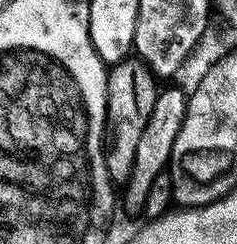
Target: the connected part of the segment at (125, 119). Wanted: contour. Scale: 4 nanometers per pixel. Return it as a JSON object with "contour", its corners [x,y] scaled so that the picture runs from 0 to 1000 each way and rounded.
{"contour":[[[540,230],[519,250],[485,258],[456,287],[456,389],[447,393],[447,475],[439,480],[439,668],[447,705],[477,750],[536,746],[565,680],[565,623],[582,611],[582,574],[616,525],[616,492],[633,492],[633,459],[650,459],[658,389],[667,381],[667,320],[624,283],[620,258],[574,230]]]}

